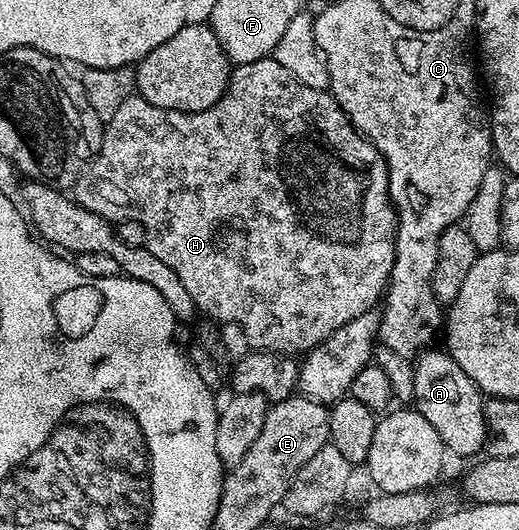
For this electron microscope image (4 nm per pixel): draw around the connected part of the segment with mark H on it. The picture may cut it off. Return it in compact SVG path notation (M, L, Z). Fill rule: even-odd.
M274 58L234 65L225 94L216 104L209 106L209 110L178 112L177 110L165 110L161 106L153 106L149 102L145 102L145 98L138 94L125 98L125 102L121 102L121 107L117 110L117 114L113 114L113 118L106 121L103 129L101 150L98 156L87 165L83 175L77 178L73 189L73 199L85 210L89 210L98 216L104 216L105 219L112 222L124 220L139 222L144 227L147 235L145 246L153 254L157 254L157 258L161 258L161 262L165 262L165 266L177 270L177 278L181 278L181 282L185 285L185 290L189 290L196 309L200 313L208 312L211 315L208 317L212 321L241 326L241 330L245 330L245 338L250 342L252 349L260 352L278 352L282 356L290 356L292 358L310 352L322 340L328 340L337 330L341 330L341 326L345 326L345 322L349 322L353 318L361 318L361 314L372 311L380 303L393 268L396 218L395 205L391 203L391 197L387 194L387 163L385 158L374 148L369 140L364 138L360 132L355 131L354 126L349 122L349 118L341 110L339 103L331 97L330 91L313 90L313 86L305 86L305 82L297 82L297 78L293 78L293 74L289 74L289 70L285 70L285 66L281 66L281 62L277 62Z

